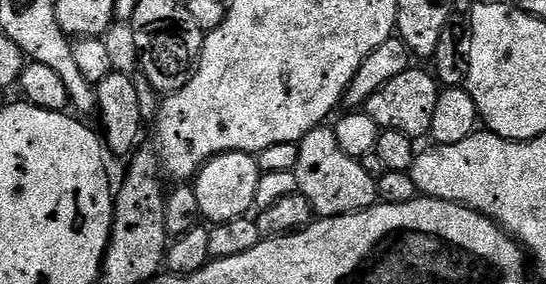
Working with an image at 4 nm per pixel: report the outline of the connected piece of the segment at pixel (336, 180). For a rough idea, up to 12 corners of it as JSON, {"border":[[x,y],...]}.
{"border":[[333,127],[297,143],[298,192],[315,217],[379,203],[358,158]]}

